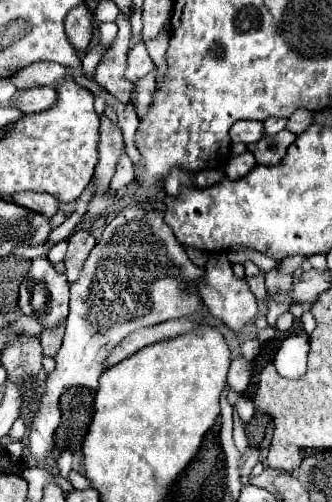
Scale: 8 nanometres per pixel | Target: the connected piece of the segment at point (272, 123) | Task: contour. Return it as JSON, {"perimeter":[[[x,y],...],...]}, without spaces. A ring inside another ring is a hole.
{"perimeter":[[[269,117],[269,119],[265,119],[265,133],[267,135],[275,135],[275,133],[279,133],[285,128],[286,123],[286,118]]]}

